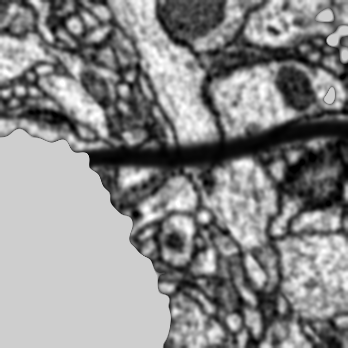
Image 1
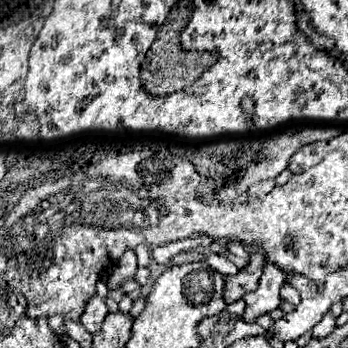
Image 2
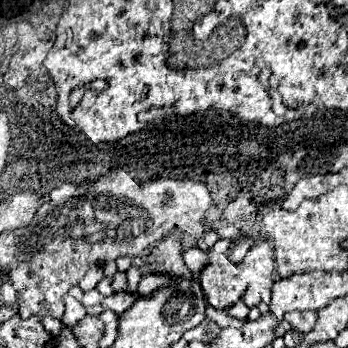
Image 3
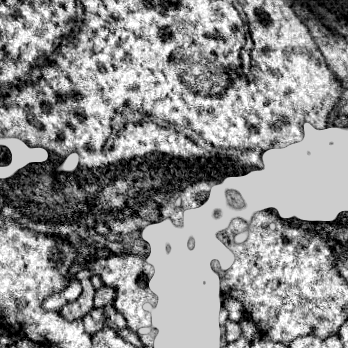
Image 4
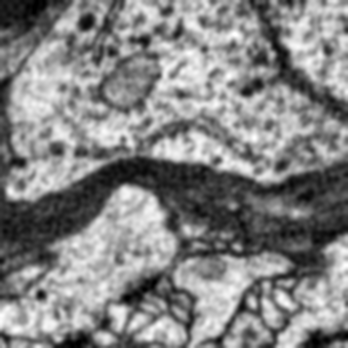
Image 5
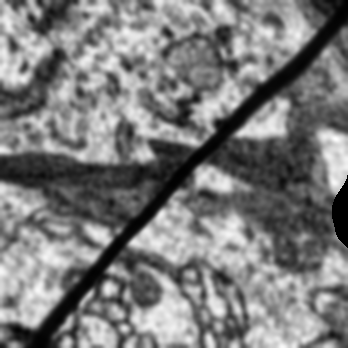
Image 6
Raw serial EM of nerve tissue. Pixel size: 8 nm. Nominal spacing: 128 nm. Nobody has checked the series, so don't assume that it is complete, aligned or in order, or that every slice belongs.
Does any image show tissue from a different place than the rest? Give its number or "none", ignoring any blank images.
1

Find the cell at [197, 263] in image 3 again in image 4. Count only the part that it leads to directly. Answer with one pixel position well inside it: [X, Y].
[106, 296]

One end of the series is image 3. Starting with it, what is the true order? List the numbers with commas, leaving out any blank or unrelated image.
3, 2, 6, 4, 5

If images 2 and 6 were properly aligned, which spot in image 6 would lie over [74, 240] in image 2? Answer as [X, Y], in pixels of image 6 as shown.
[249, 239]

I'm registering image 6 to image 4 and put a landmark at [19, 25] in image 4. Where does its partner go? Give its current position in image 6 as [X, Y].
[36, 40]

